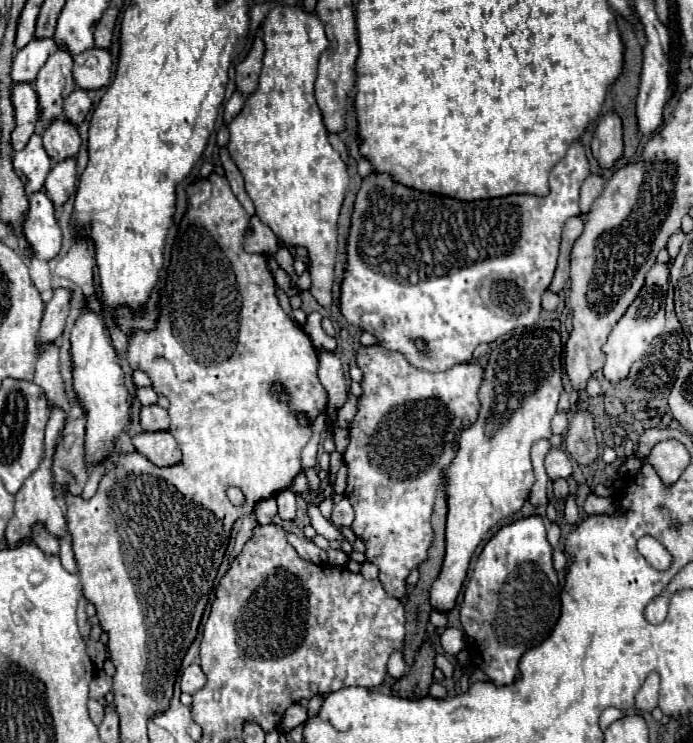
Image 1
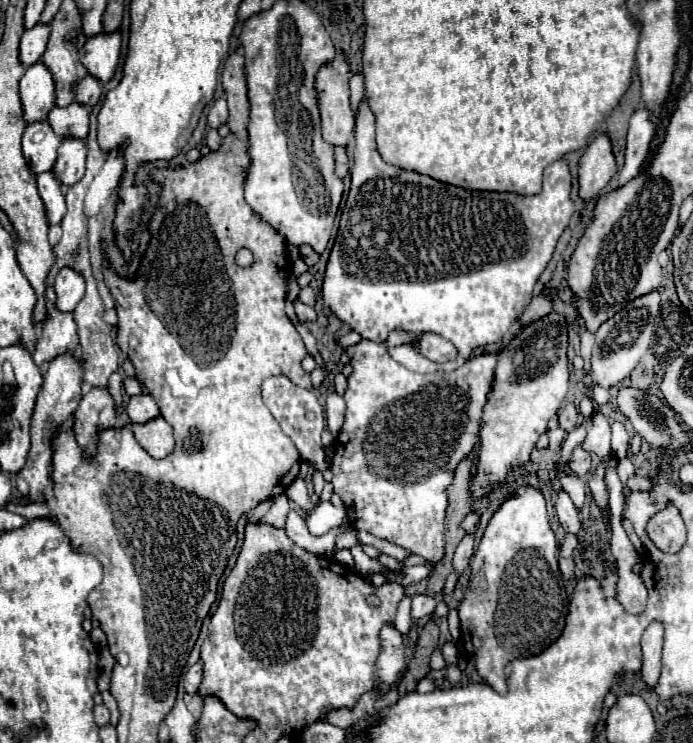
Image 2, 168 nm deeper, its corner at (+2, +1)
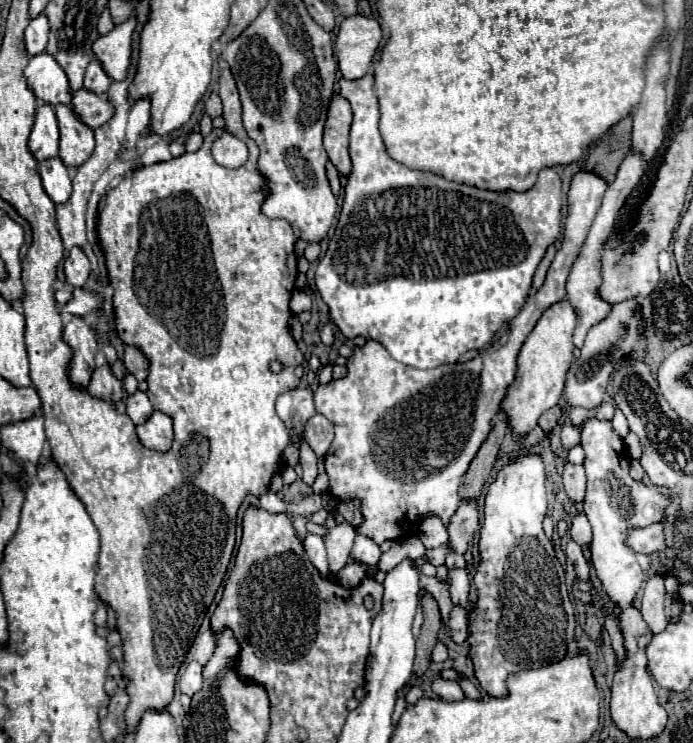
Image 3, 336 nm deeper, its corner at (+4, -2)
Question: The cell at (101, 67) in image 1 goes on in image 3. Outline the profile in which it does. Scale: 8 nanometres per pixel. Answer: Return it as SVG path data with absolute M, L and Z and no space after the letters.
M131 16L127 22L115 26L109 34L101 36L93 46L95 56L103 62L103 68L117 82L127 78L127 70L131 64L131 40L133 40L135 26L137 26L137 18Z

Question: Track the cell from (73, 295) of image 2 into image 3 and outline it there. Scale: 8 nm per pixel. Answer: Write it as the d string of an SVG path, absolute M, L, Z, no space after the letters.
M79 246L71 248L69 258L65 260L67 282L73 286L83 286L89 278L89 272L91 272L91 264L89 264L89 258L85 256L85 252Z

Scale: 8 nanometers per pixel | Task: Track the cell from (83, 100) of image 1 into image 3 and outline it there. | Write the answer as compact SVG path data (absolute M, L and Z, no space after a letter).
M93 58L91 64L87 66L87 72L85 72L85 86L87 86L87 90L95 90L97 94L105 94L109 90L111 82L113 80L107 76L107 72L101 66L101 62L97 58Z

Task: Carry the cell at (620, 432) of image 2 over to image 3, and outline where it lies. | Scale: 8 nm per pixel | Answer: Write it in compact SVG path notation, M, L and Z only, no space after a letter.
M615 408L615 416L613 416L611 422L613 422L615 430L619 430L619 436L625 438L627 432L629 432L629 426L627 426L627 420L625 420L625 416L623 416L623 412L619 408Z

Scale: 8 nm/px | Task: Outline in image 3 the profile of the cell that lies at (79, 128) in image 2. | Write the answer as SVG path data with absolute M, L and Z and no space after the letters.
M79 88L75 92L71 106L75 106L75 112L79 114L79 118L83 118L83 122L87 122L87 126L91 128L105 124L115 114L115 108L107 96L89 92L87 88Z

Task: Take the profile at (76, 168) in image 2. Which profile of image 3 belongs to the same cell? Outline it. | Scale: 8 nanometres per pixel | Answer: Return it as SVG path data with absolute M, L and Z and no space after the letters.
M57 104L55 106L59 118L59 158L67 162L67 166L81 166L95 148L93 130L81 122L81 118L73 112L71 104Z

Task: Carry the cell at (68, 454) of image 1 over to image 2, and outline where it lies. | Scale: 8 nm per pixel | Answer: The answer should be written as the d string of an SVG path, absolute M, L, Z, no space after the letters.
M91 389L79 403L77 411L73 413L71 431L87 457L95 457L97 453L97 439L99 433L111 429L113 425L121 425L115 415L115 403L107 389Z

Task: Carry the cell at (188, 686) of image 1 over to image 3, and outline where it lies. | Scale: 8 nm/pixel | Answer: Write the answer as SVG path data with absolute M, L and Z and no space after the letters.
M191 662L187 666L187 670L183 672L183 676L179 678L179 688L183 694L193 696L195 692L201 690L201 664L199 662Z

